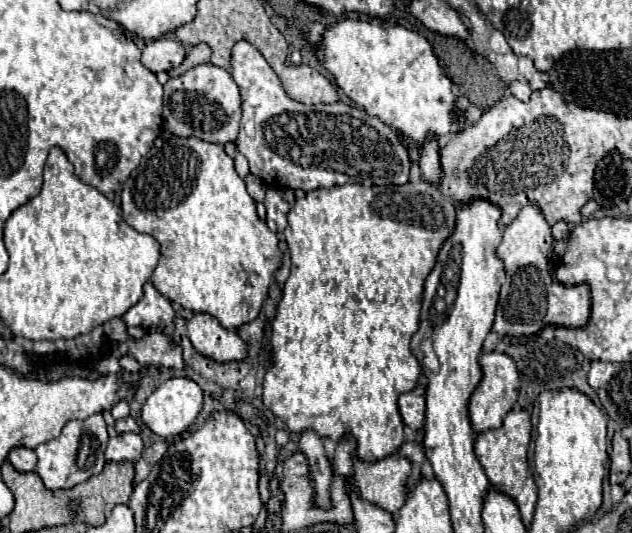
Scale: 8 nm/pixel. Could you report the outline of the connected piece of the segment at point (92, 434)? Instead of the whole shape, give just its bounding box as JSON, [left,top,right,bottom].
[34,414,108,490]

